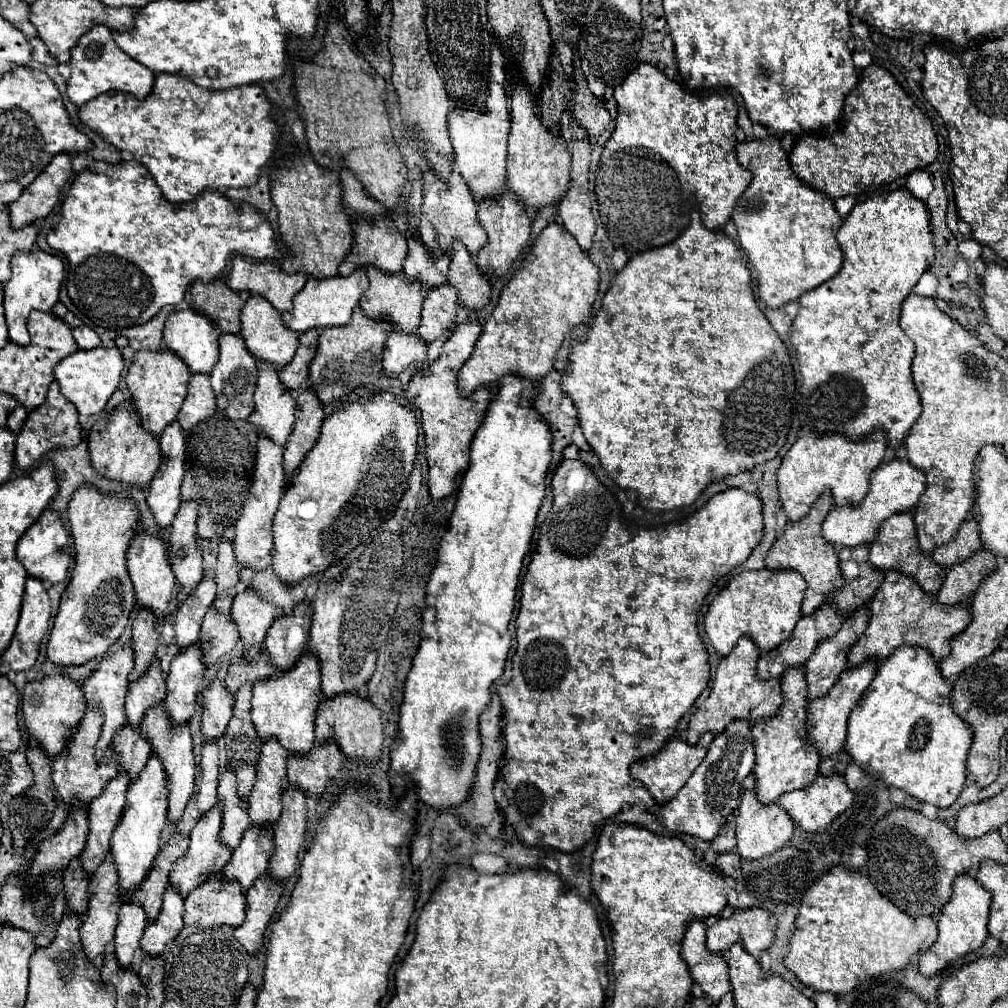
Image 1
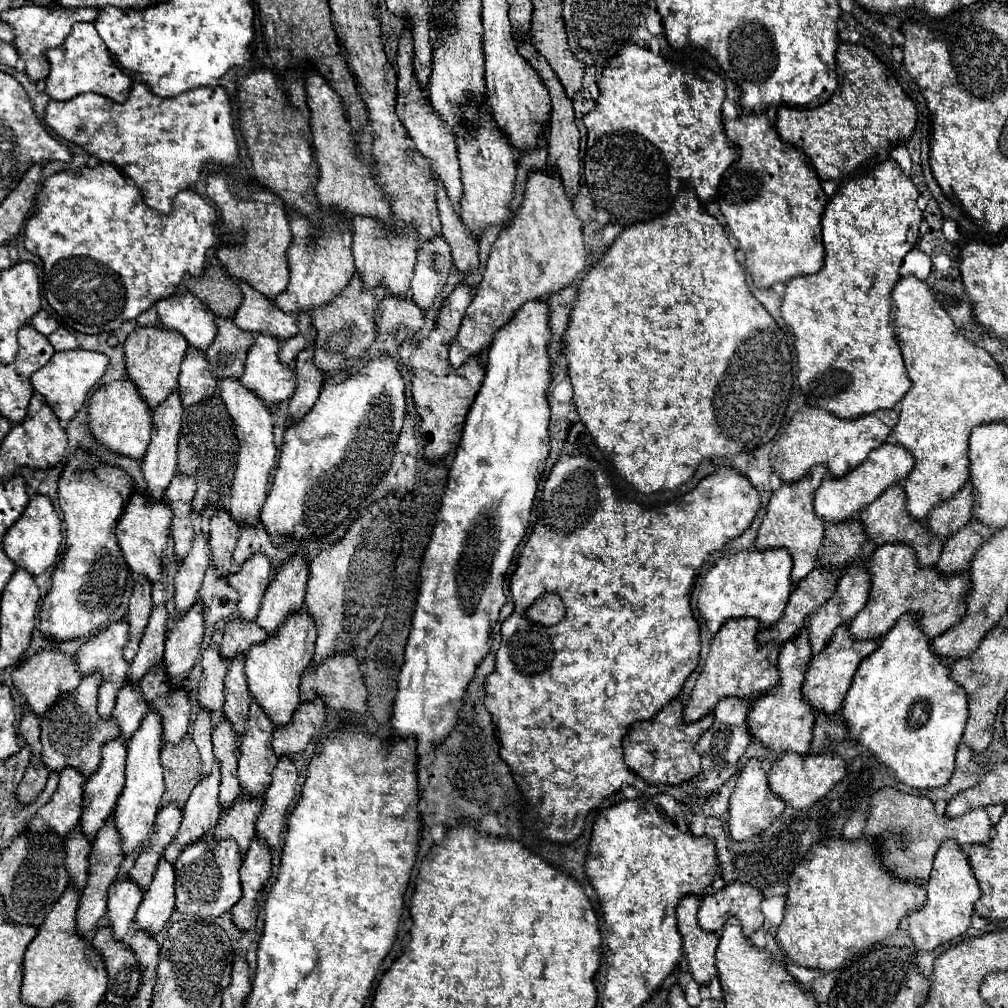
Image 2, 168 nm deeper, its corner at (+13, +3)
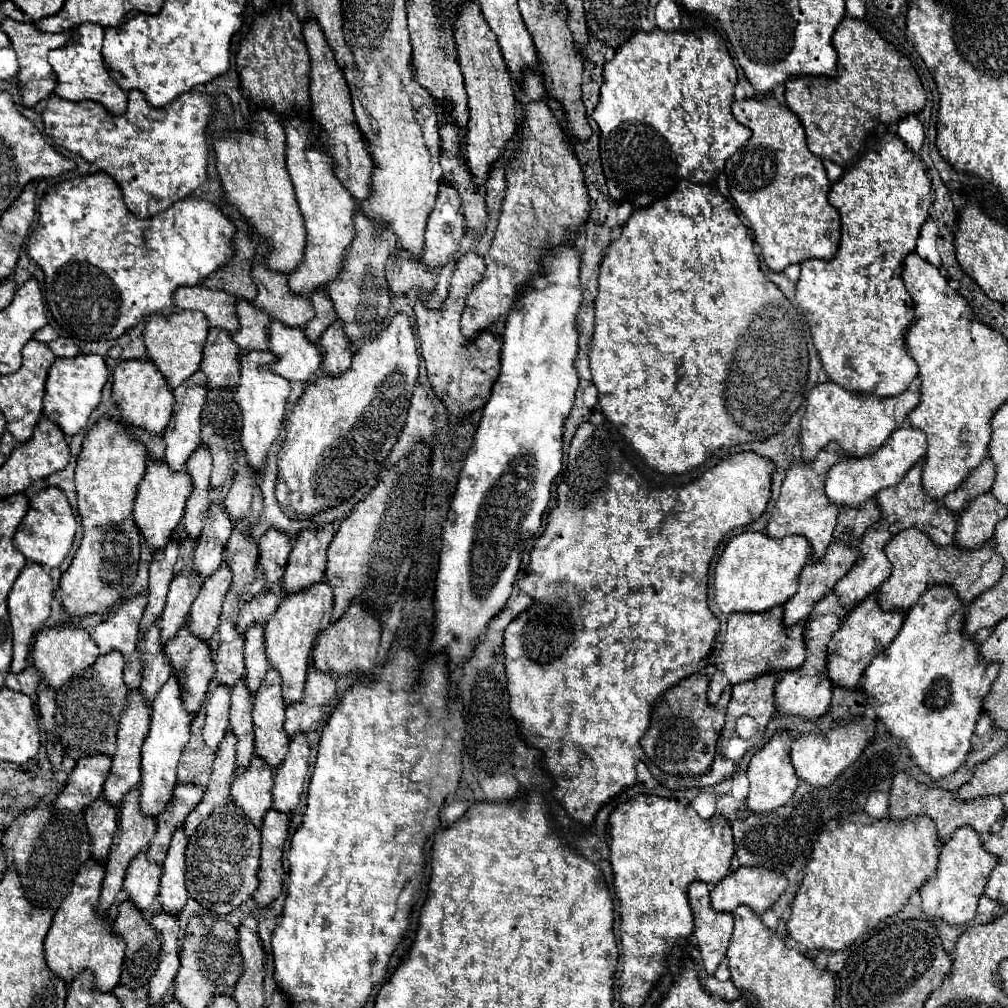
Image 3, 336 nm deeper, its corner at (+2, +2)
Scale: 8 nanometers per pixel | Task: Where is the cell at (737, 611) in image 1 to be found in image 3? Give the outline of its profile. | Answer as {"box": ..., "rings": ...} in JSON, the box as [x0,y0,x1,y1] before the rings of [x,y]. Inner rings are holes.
{"box":[714,531,808,615],"rings":[[[746,531],[742,535],[736,535],[726,545],[722,557],[716,563],[714,569],[714,597],[716,605],[724,615],[730,613],[764,613],[772,607],[782,607],[786,601],[790,601],[798,591],[798,577],[804,565],[808,563],[808,543],[804,537],[784,537],[780,541],[764,535],[764,533],[752,533]]]}

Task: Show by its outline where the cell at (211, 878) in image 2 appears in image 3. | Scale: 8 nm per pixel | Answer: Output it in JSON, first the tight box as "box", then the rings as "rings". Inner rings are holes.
{"box":[186,801,260,915],"rings":[[[230,801],[228,805],[224,805],[224,809],[216,809],[212,817],[204,819],[188,841],[186,849],[188,895],[196,899],[204,909],[216,915],[226,915],[238,909],[256,891],[258,861],[260,861],[260,831]]]}

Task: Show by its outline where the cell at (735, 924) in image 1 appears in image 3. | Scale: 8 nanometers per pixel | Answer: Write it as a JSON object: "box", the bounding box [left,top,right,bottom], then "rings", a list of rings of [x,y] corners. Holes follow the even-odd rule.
{"box":[710,867,786,915],"rings":[[[740,867],[710,891],[712,909],[716,913],[732,913],[738,905],[748,905],[756,915],[762,915],[774,907],[786,885],[784,877],[768,869]]]}

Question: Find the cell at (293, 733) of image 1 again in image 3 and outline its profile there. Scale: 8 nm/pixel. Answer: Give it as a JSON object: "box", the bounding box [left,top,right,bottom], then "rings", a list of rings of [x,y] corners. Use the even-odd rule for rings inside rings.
{"box":[264,583,332,705],"rings":[[[324,583],[314,585],[308,593],[296,593],[296,597],[284,597],[280,609],[268,625],[264,625],[266,633],[266,657],[270,665],[282,677],[282,697],[286,705],[294,705],[304,697],[304,685],[310,665],[310,653],[316,645],[318,635],[328,629],[332,623],[332,589]]]}

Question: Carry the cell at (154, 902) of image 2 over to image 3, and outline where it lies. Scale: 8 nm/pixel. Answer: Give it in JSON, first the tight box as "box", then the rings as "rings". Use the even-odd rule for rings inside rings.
{"box":[160,829,188,915],"rings":[[[178,829],[172,837],[168,855],[162,865],[162,879],[160,879],[160,905],[164,913],[180,915],[180,911],[186,905],[188,893],[184,883],[184,851],[186,851],[188,839],[184,837],[184,831]]]}

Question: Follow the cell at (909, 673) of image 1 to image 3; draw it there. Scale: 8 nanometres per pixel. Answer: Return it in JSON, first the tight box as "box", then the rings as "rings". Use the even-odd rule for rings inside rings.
{"box":[860,585,998,781],"rings":[[[940,585],[928,589],[920,597],[920,601],[906,613],[906,619],[896,639],[866,667],[860,683],[866,703],[874,709],[886,733],[904,741],[904,747],[908,749],[912,761],[932,781],[956,773],[958,767],[964,763],[966,755],[970,753],[970,739],[976,721],[982,713],[982,699],[984,695],[988,695],[990,685],[998,675],[998,665],[980,661],[974,641],[962,633],[964,613],[964,605],[950,587]]]}

